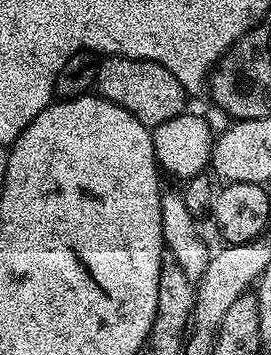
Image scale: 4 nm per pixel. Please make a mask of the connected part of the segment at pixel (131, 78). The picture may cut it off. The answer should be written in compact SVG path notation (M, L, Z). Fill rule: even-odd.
M125 56L101 59L96 70L94 88L99 95L122 106L122 110L130 110L130 114L134 114L134 118L138 118L138 122L150 130L185 111L186 93L183 86L178 78L174 78L174 74L170 74L170 70L166 70L166 66L158 62L131 60Z

